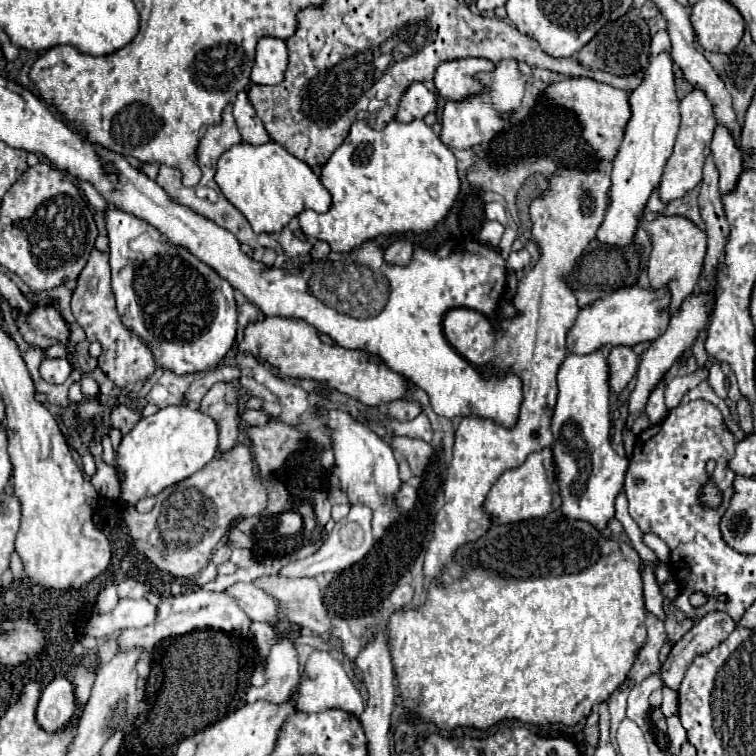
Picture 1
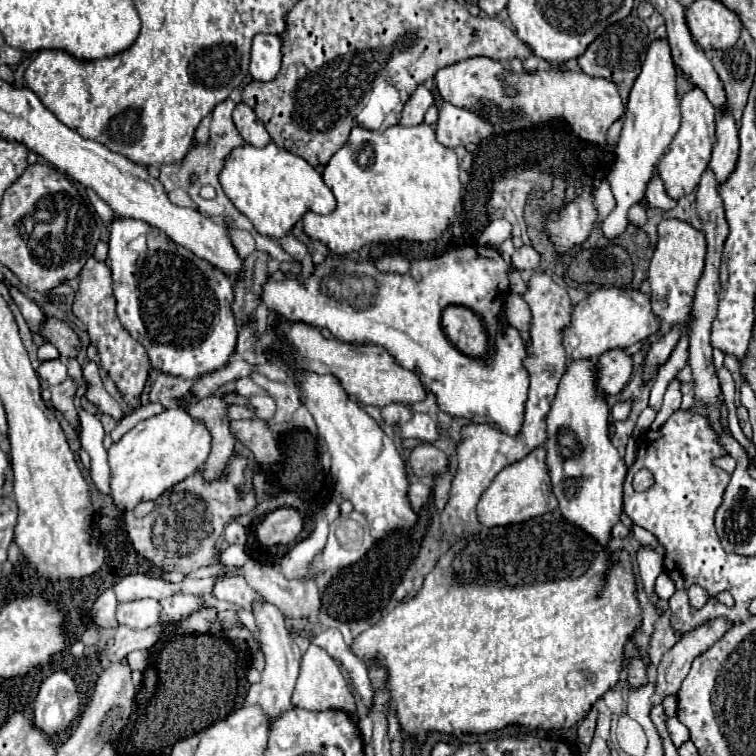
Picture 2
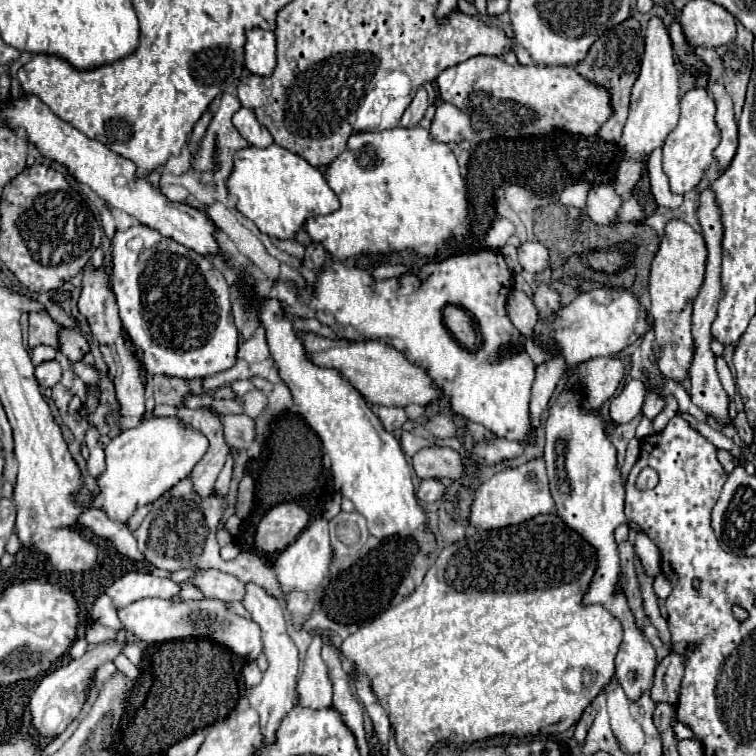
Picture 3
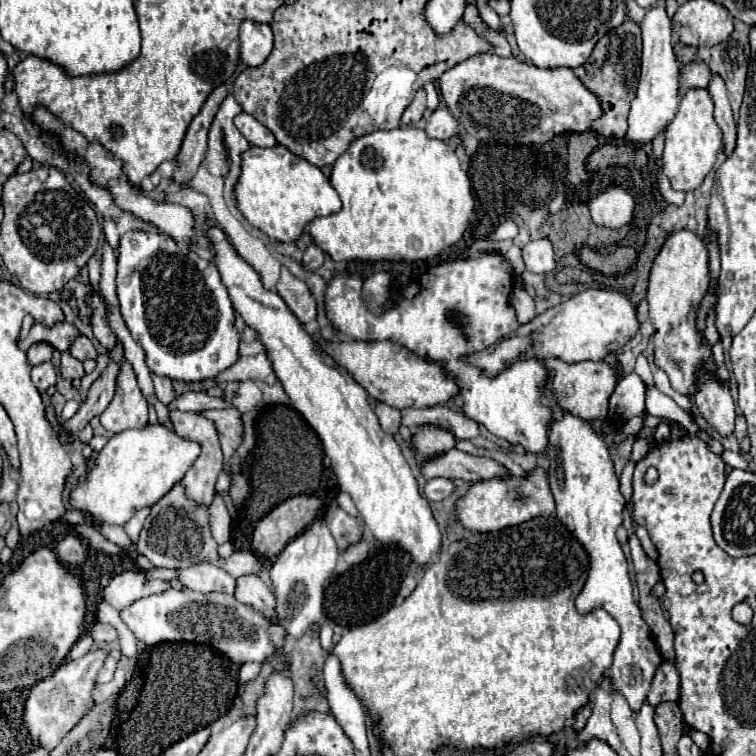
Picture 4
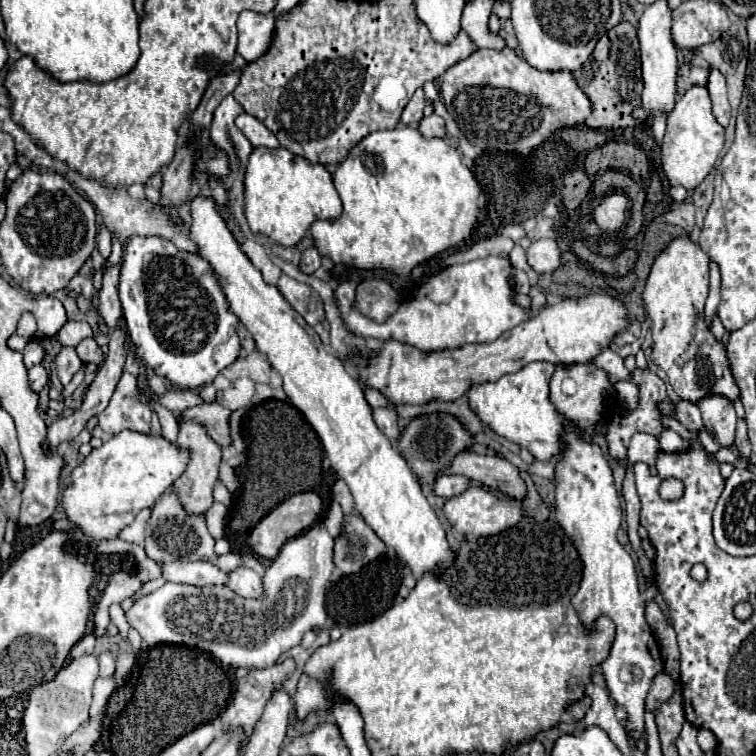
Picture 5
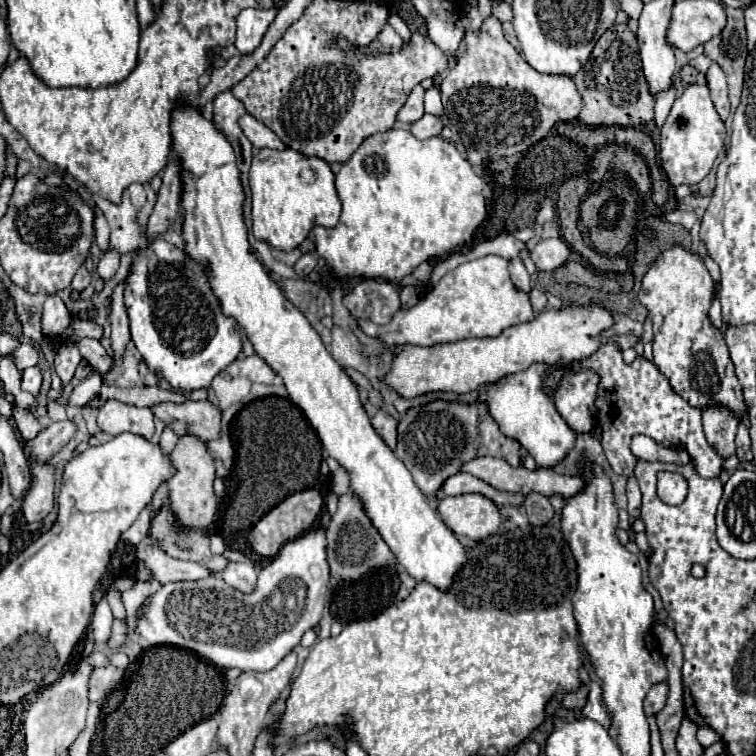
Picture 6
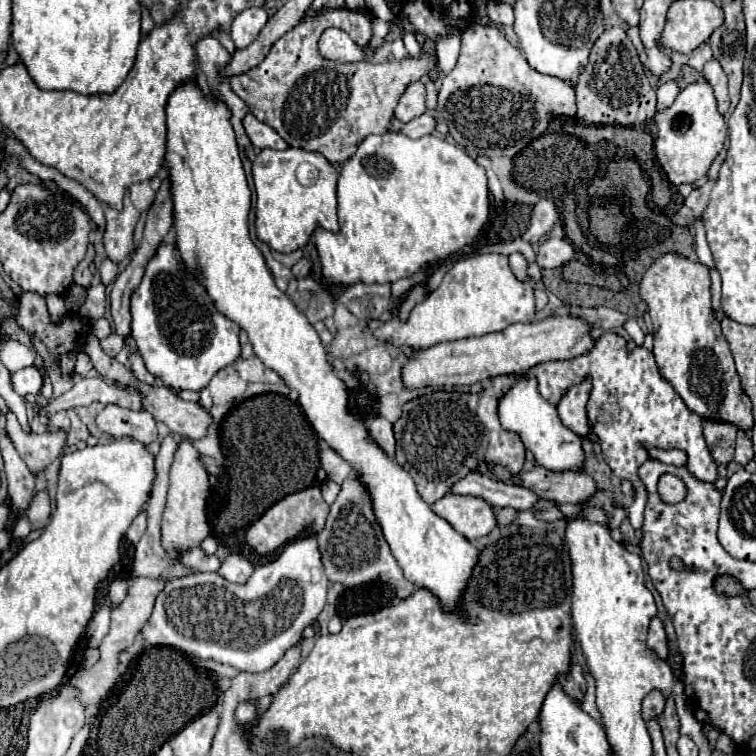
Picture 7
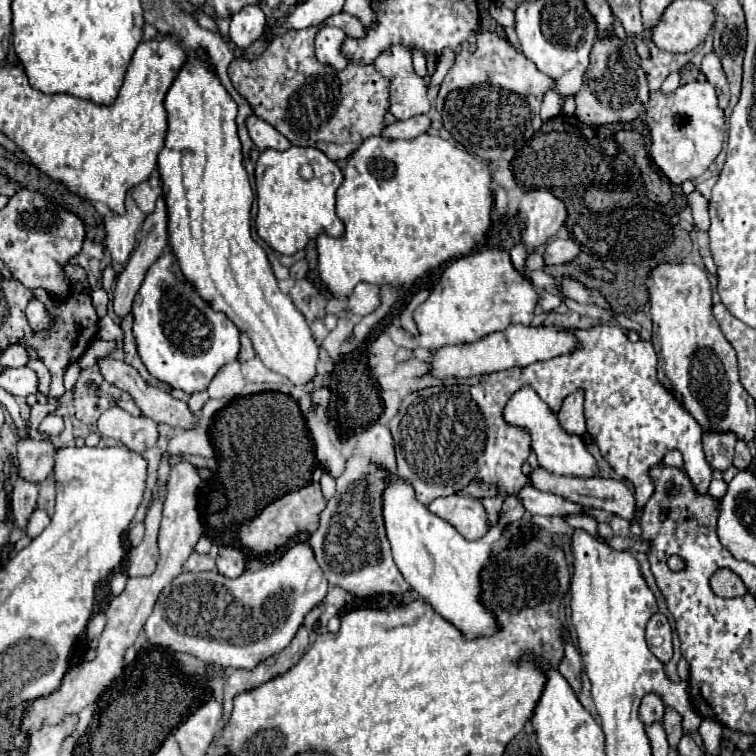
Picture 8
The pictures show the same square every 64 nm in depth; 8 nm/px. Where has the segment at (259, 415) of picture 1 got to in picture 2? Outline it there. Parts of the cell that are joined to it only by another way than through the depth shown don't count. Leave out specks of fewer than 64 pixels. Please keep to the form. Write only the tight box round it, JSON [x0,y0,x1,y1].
[228,404,254,420]

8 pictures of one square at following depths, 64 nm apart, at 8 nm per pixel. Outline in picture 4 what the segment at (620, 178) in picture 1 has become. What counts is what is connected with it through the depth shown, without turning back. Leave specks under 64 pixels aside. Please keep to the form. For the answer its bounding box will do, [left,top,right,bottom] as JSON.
[626,6,678,144]

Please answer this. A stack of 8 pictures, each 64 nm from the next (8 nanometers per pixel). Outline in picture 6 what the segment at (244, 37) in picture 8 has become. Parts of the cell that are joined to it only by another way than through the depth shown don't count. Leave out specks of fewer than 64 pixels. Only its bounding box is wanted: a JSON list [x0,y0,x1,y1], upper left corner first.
[234,6,280,52]

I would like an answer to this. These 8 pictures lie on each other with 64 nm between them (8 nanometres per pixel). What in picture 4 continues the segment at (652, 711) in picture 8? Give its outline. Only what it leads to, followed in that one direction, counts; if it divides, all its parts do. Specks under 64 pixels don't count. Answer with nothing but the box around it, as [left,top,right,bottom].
[646,662,680,708]

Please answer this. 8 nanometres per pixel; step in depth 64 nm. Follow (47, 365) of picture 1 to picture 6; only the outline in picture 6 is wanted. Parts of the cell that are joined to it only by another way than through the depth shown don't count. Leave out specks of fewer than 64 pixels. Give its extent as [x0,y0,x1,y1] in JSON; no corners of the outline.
[20,366,42,396]

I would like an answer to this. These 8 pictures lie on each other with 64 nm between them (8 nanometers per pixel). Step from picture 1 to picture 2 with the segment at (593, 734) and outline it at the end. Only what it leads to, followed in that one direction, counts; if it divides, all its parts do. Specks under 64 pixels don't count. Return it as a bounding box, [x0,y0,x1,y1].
[578,708,598,746]

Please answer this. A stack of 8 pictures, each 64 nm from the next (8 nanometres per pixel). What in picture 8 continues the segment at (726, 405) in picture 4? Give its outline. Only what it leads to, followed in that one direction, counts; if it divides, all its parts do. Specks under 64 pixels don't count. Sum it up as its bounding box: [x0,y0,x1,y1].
[702,432,738,472]

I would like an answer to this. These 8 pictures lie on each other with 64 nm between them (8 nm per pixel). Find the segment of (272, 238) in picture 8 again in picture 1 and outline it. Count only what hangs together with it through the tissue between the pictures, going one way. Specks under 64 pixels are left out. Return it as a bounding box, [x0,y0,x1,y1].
[216,142,332,234]

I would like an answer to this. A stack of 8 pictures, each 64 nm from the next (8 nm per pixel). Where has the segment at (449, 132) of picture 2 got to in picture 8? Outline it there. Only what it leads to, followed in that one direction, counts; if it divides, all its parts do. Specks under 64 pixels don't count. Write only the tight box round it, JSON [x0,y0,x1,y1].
[380,116,430,140]

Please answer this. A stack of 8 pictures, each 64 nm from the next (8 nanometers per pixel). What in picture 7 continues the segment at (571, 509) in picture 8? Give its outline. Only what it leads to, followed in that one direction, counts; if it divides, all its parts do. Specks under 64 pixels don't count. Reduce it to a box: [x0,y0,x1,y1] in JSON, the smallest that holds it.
[452,472,540,510]

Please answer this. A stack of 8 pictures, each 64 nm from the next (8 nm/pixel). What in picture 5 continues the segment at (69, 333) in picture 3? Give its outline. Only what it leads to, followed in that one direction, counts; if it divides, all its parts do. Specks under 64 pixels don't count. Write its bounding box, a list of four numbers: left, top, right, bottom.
[76,338,104,366]

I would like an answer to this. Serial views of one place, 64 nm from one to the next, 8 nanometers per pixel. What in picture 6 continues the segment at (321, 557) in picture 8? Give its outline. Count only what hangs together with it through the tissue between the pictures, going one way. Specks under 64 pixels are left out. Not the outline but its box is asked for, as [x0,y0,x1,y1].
[326,412,416,598]

